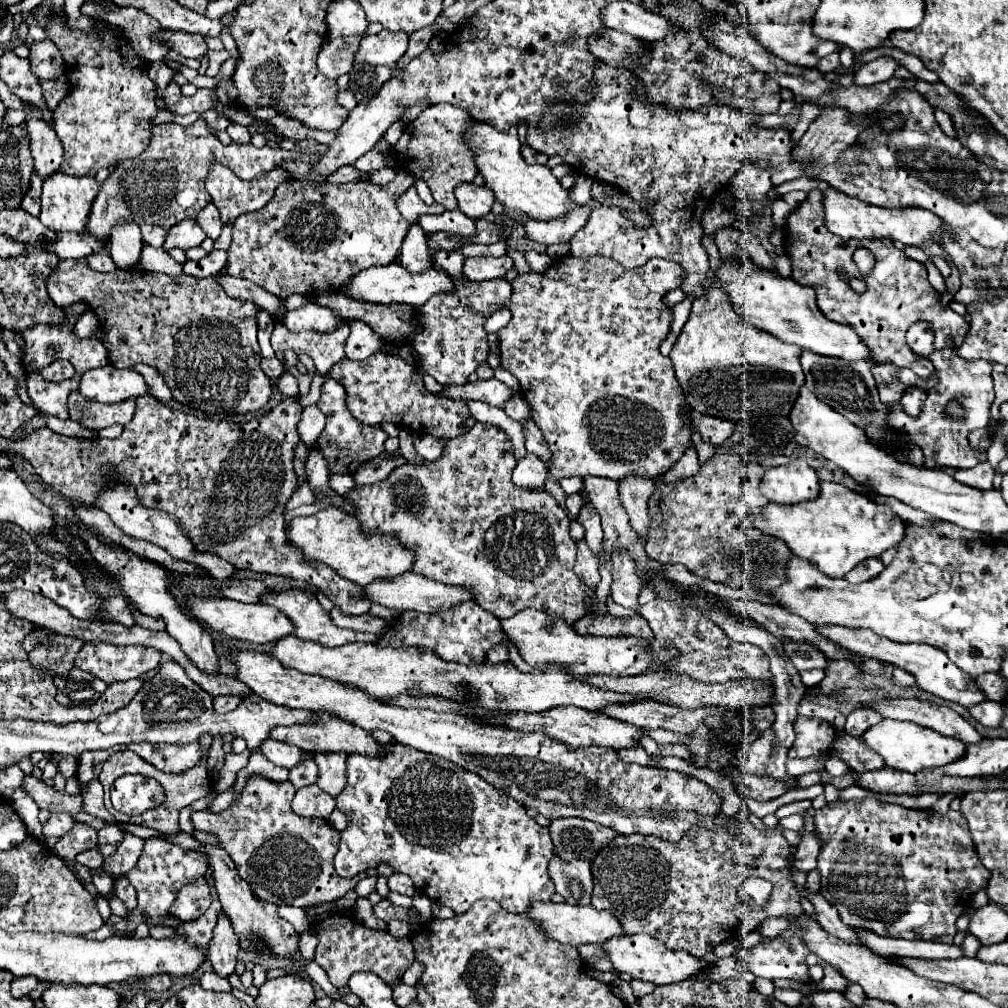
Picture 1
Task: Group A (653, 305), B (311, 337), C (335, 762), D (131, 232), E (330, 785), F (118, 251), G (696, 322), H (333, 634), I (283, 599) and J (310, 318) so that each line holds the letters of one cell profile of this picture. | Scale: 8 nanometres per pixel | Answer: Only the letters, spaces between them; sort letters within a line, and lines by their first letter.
A
B
C E
D F
G
H I
J

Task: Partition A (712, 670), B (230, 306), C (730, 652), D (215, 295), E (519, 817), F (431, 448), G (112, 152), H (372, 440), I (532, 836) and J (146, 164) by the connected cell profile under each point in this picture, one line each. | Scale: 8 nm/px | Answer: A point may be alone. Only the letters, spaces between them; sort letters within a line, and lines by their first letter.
A C
B D
E I
F
G
H
J

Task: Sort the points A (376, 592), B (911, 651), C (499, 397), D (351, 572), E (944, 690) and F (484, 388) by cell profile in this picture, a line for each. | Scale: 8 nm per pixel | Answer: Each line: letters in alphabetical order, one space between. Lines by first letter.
A
B E
C F
D

